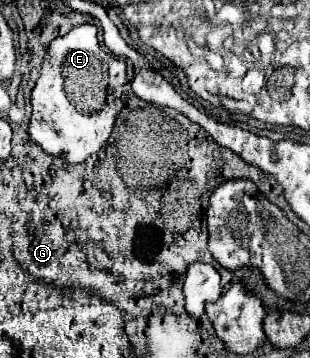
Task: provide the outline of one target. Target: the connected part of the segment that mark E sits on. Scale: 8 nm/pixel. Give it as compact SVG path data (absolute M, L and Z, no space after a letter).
M81 25L71 29L67 35L57 37L51 41L39 79L31 91L31 121L29 121L29 137L47 153L53 157L61 157L67 163L83 163L89 155L97 153L103 143L109 139L115 117L123 107L121 93L125 85L125 61L105 53L97 41L97 27L95 25Z

